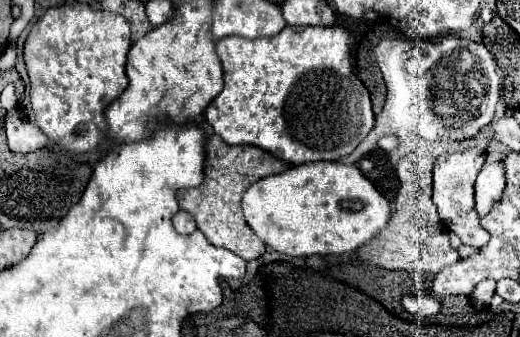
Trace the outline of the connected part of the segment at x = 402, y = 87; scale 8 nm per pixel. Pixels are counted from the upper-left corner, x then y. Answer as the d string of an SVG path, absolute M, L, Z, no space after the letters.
M443 37L433 41L383 39L375 47L375 57L387 85L385 105L377 121L387 121L387 135L413 133L425 141L465 141L473 139L491 123L499 99L499 75L495 73L495 59L485 45L459 37Z

